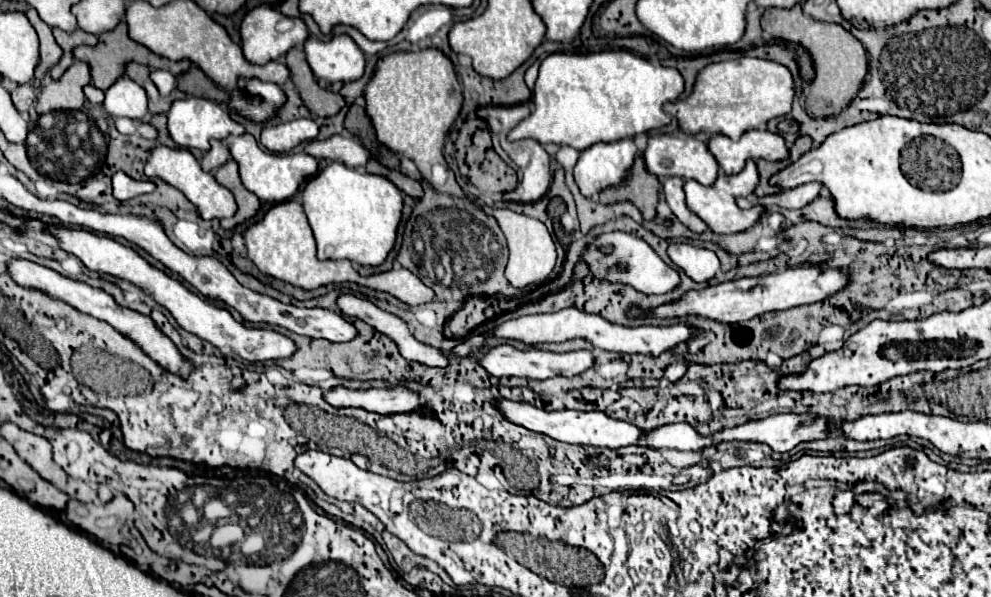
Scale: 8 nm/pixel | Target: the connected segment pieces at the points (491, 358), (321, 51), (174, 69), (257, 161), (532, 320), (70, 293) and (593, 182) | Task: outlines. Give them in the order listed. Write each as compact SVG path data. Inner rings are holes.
M499 344L495 348L491 348L481 360L479 364L491 374L491 376L523 376L523 378L553 378L553 376L577 376L581 372L585 372L587 368L591 368L595 364L595 358L591 354L591 350L577 350L577 352L565 352L565 354L555 354L555 352L545 352L545 350L517 350L509 344Z
M347 34L333 36L327 42L309 38L305 54L313 74L325 82L353 82L365 70L365 54Z
M119 22L111 32L103 32L99 36L99 44L97 46L79 46L75 48L75 58L77 60L83 60L87 64L91 64L91 76L93 76L93 84L99 88L99 90L107 90L113 82L117 82L123 74L125 74L125 66L129 62L141 62L145 66L163 66L165 70L169 70L171 74L179 76L183 72L187 72L191 68L191 62L189 60L181 60L181 62L173 62L173 60L167 60L163 56L157 56L155 52L151 52L149 48L145 48L143 44L137 44L135 40L131 40L127 36L127 26L125 22Z
M241 134L241 136L229 136L225 140L227 148L231 150L233 160L239 164L239 176L243 186L253 192L261 202L269 204L279 204L289 198L299 190L301 182L317 174L317 160L305 152L299 154L271 154L259 148L257 140L251 134Z
M565 308L553 314L537 314L537 316L523 316L517 320L509 320L499 324L493 330L499 338L515 338L525 344L539 344L539 342L565 342L571 338L587 338L593 342L595 348L605 348L613 352L627 352L627 354L647 354L647 356L661 356L663 352L695 338L699 334L697 328L689 324L675 324L675 326L637 326L627 328L619 324L611 324L595 314L585 314L577 308Z
M13 260L13 262L9 264L9 274L11 274L11 278L13 278L19 286L43 290L43 292L47 292L49 296L61 298L63 302L75 306L77 310L81 310L81 312L85 312L85 314L91 314L91 316L95 316L95 318L99 318L99 320L105 320L105 322L111 324L119 334L123 334L125 338L133 340L133 342L135 342L153 362L157 362L165 372L177 374L177 376L181 376L183 380L187 380L189 374L191 374L191 370L195 368L193 362L187 360L187 358L179 352L179 348L157 328L157 324L155 324L149 316L145 316L145 314L141 314L141 312L137 312L137 310L125 308L125 306L121 306L121 304L117 304L115 298L113 298L111 294L107 294L105 290L93 288L93 286L89 286L89 284L85 284L85 282L79 282L79 280L63 278L61 274L57 274L57 272L45 268L45 266L39 266L39 264L35 264L35 262L29 262L29 260Z
M631 138L609 144L595 144L583 150L573 172L581 194L595 198L607 186L623 182L633 164L635 150L637 148Z

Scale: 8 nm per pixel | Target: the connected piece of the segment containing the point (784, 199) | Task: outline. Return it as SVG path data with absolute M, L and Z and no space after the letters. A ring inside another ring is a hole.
M809 182L809 184L803 184L803 186L797 186L793 190L783 190L779 194L773 194L773 196L763 196L763 198L757 198L757 196L747 196L747 198L739 198L739 204L743 208L749 208L753 204L761 204L763 208L769 208L769 206L781 206L781 208L803 208L807 206L809 202L813 202L819 192L821 192L821 182Z

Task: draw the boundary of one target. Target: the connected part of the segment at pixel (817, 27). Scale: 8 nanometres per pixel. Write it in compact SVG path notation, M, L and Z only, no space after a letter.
M797 4L795 8L789 8L789 10L773 10L771 18L763 20L763 30L769 32L773 38L801 44L811 54L813 66L815 66L815 80L811 82L811 88L807 94L807 102L815 102L811 104L815 108L809 108L811 116L817 114L817 108L819 112L829 108L831 114L839 114L843 108L849 106L849 102L861 90L863 78L867 74L867 52L863 44L839 24L813 20L805 16L801 10L801 4Z

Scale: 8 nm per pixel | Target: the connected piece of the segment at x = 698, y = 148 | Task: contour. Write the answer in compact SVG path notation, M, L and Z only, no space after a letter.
M649 136L647 148L643 152L645 168L657 176L657 178L669 178L669 176L679 176L683 180L697 180L703 186L713 186L719 174L719 164L709 152L709 148L697 140L697 138L677 138L677 136Z

